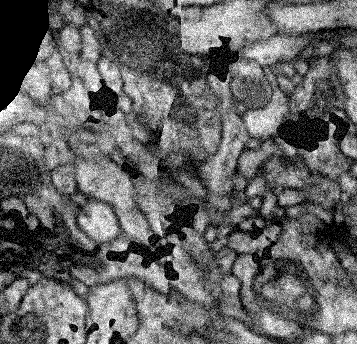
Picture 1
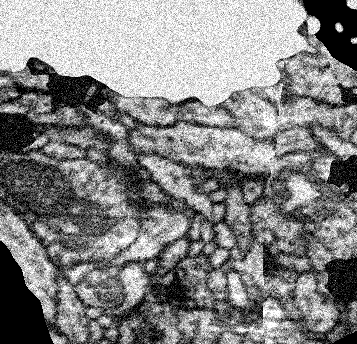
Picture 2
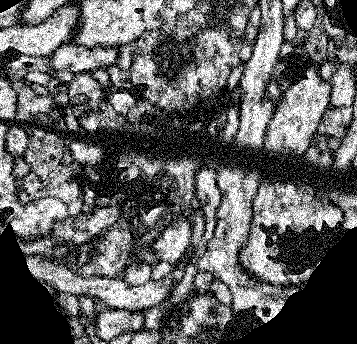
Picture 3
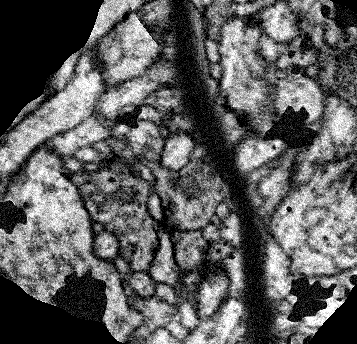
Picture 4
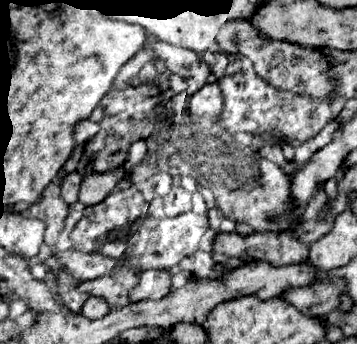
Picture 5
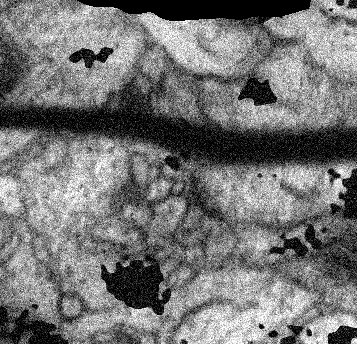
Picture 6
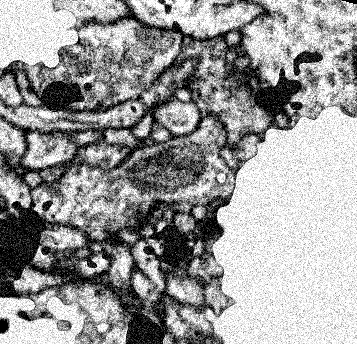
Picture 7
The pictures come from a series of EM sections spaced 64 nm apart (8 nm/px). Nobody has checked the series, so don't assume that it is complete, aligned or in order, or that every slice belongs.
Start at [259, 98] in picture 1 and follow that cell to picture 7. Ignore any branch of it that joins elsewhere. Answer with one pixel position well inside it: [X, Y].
[99, 202]

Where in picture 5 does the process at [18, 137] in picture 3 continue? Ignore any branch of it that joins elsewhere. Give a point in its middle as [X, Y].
[87, 130]

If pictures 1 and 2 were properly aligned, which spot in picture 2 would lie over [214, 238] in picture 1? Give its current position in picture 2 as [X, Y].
[223, 195]

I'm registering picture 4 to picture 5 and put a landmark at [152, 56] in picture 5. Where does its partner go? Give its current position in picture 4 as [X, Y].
[79, 147]

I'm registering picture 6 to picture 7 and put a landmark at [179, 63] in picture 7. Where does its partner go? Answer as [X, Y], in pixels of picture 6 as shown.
[200, 116]

